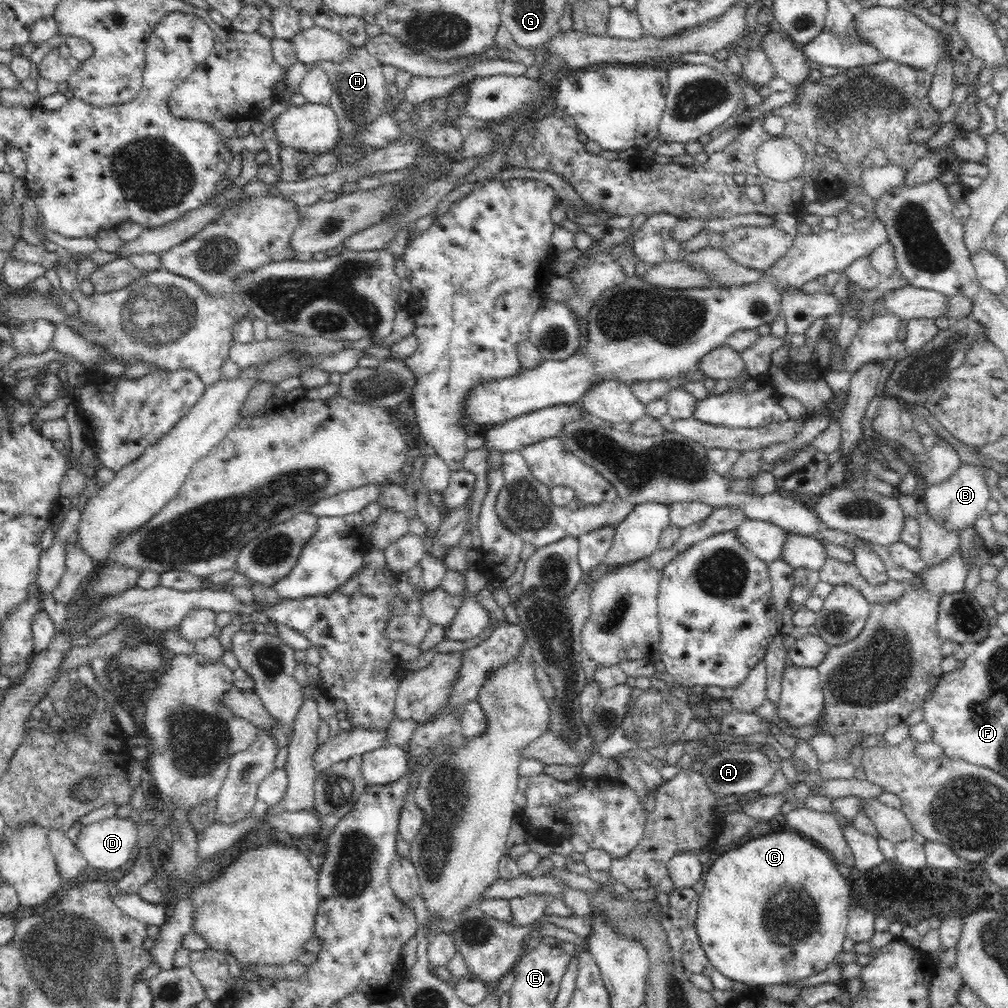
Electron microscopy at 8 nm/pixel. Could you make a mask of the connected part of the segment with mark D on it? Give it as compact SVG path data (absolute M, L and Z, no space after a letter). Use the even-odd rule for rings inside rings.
M114 816L82 828L76 846L90 867L116 871L132 861L137 834L134 817L121 820Z

